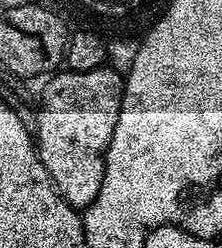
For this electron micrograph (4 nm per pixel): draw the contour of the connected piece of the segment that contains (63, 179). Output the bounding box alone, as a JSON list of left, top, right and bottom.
[33,65,124,209]

